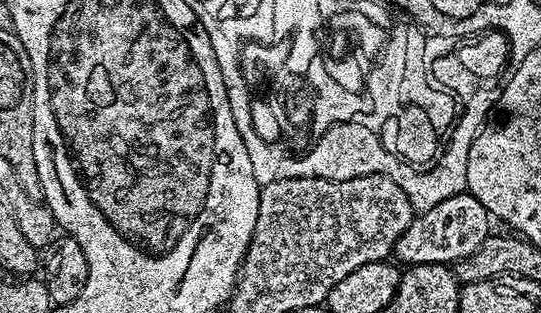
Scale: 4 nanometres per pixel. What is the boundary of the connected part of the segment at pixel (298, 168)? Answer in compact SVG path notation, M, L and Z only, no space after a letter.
M478 97L470 99L470 106L467 112L470 118L461 125L456 125L455 140L450 145L447 156L439 159L437 169L429 175L413 175L413 171L405 165L401 165L397 159L397 139L399 139L400 122L390 124L387 117L383 115L381 109L377 109L377 115L373 111L369 111L369 121L363 121L363 133L345 133L349 129L337 129L331 135L319 135L319 145L305 151L305 153L284 153L271 150L266 141L261 143L250 143L245 141L245 149L249 149L249 161L253 165L253 177L257 177L260 185L264 183L272 183L273 181L285 181L286 179L352 179L353 177L361 177L362 175L384 175L393 181L397 181L397 185L401 185L401 189L405 189L405 197L409 197L411 207L415 212L428 211L433 209L433 205L441 205L441 201L449 201L449 197L461 195L467 191L467 162L469 161L469 149L473 145L476 135L479 133L481 126L480 120L476 120L475 116L483 115L492 110L493 104L489 101L483 101Z

